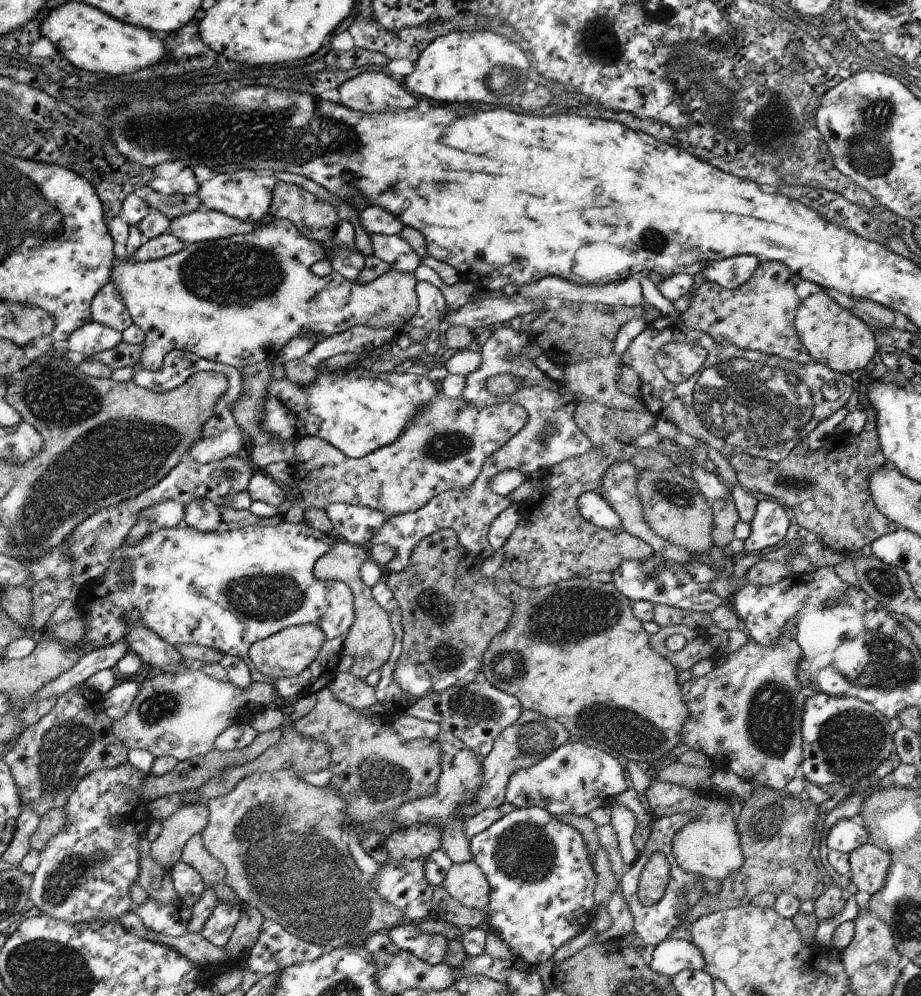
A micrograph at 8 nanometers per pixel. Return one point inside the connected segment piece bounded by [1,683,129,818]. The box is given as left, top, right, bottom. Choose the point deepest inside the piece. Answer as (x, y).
(53, 755)

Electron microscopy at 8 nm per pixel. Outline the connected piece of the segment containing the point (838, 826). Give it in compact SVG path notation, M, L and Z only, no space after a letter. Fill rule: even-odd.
M843 818L831 826L826 844L830 851L851 853L855 848L869 842L868 838L870 838L868 831L861 821Z

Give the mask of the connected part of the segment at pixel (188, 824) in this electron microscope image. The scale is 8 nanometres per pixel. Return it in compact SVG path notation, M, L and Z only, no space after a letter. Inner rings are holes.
M208 802L180 806L168 819L160 820L161 833L151 842L150 856L167 871L182 860L183 848L191 836L210 822Z

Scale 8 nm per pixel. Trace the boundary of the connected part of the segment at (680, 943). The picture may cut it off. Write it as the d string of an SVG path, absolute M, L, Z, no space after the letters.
M668 938L655 946L650 964L654 972L670 978L683 970L702 971L704 967L702 951L693 942Z

